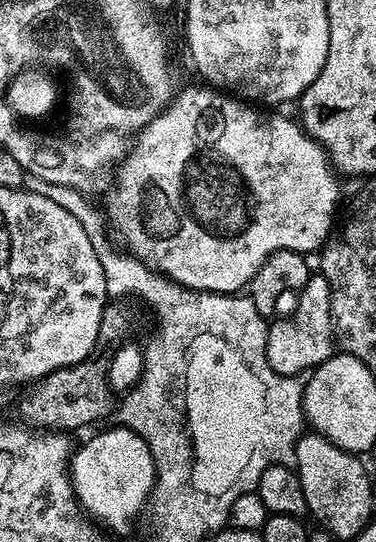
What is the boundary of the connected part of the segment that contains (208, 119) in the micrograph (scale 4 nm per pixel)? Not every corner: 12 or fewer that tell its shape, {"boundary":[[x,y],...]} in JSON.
{"boundary":[[211,86],[135,137],[106,220],[236,294],[323,249],[338,173],[293,117]]}

